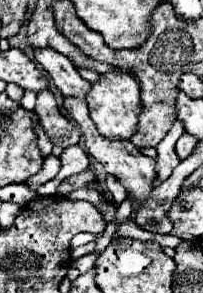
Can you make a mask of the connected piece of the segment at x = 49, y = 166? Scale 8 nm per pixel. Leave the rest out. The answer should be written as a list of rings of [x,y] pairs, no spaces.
[[[48,156],[46,160],[44,160],[44,166],[42,166],[42,170],[38,172],[38,174],[34,174],[34,176],[30,176],[28,180],[26,180],[26,184],[32,188],[35,192],[37,189],[53,179],[61,168],[61,162],[56,158],[56,156]]]

